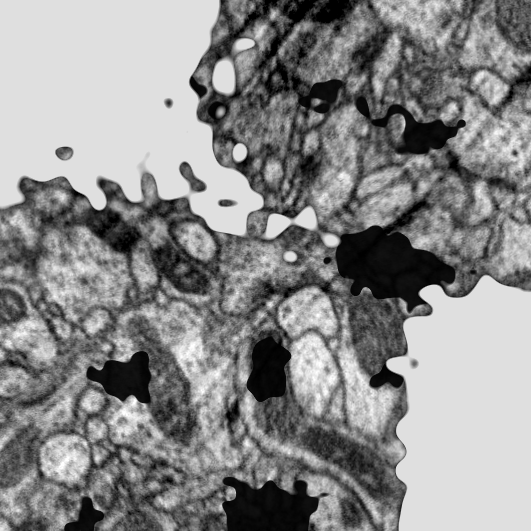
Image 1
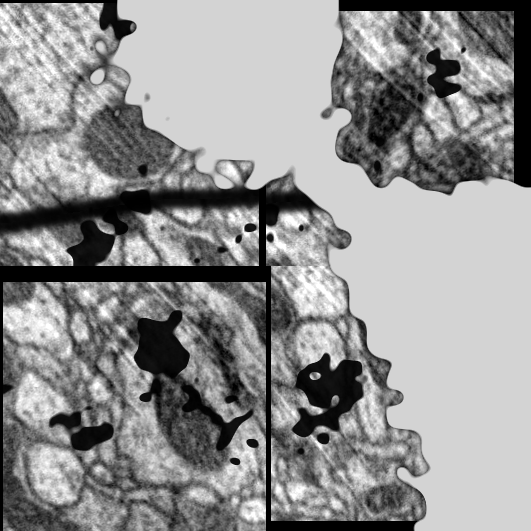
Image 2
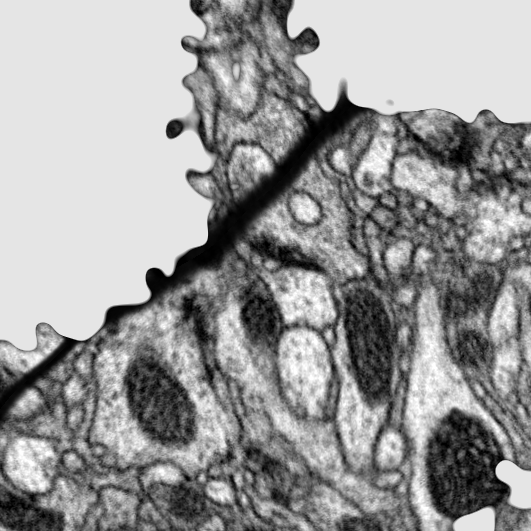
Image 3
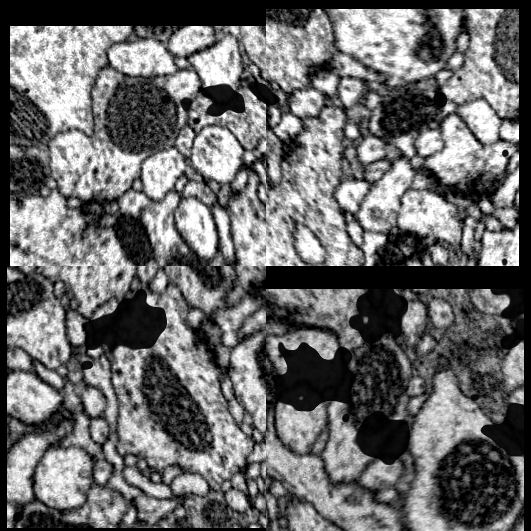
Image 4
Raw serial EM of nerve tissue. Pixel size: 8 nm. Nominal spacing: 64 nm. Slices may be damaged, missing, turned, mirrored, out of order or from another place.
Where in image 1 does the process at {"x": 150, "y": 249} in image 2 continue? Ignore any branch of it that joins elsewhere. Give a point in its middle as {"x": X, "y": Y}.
{"x": 144, "y": 268}

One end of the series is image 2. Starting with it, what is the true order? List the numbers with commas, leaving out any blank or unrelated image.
2, 3, 4, 1

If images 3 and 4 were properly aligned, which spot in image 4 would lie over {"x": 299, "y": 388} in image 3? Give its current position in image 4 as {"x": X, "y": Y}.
{"x": 291, "y": 435}

